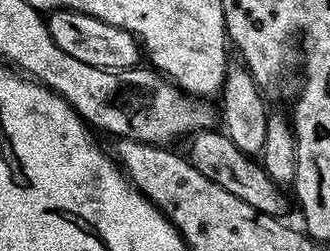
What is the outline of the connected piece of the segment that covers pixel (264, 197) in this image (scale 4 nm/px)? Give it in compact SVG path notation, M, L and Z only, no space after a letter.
M207 129L204 132L194 133L186 144L187 159L191 161L194 168L201 170L201 174L205 174L205 178L209 178L213 182L217 182L217 186L229 190L229 194L233 194L241 202L249 202L249 206L253 206L253 210L264 212L270 216L282 217L284 215L287 200L279 193L282 191L275 185L273 178L269 178L269 174L258 159L237 150L237 146L233 146L231 139L222 130Z

